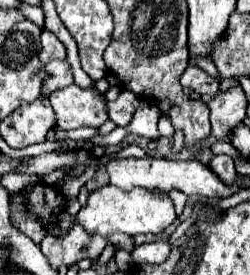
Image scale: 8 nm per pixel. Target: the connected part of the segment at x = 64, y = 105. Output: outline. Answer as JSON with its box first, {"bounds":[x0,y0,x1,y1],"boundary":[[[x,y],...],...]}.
{"bounds":[51,85,107,131],"boundary":[[[69,85],[51,93],[51,107],[57,115],[57,125],[63,131],[77,127],[101,127],[107,117],[105,97],[91,85],[81,89],[79,85]]]}

